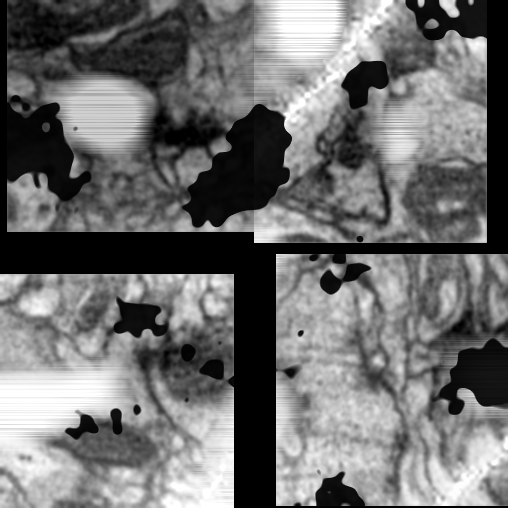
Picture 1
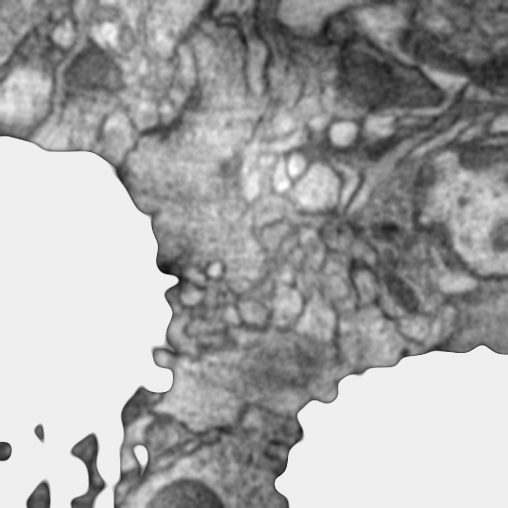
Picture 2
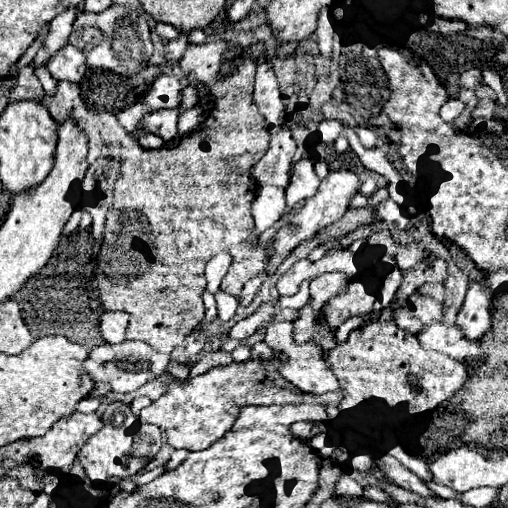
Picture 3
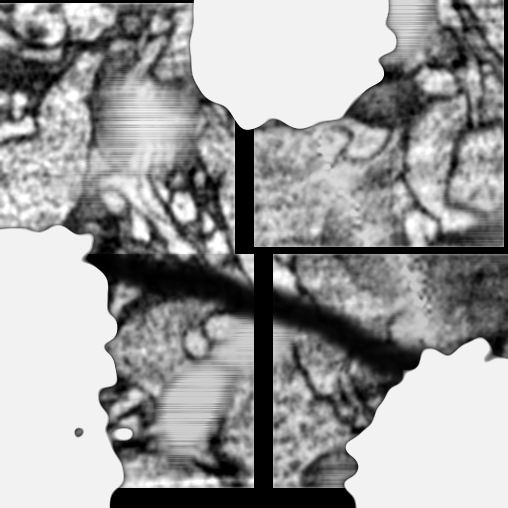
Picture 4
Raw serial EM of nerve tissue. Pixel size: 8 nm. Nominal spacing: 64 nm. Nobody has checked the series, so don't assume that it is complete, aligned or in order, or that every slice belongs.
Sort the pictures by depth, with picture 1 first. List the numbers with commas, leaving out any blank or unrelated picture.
1, 2, 3, 4

